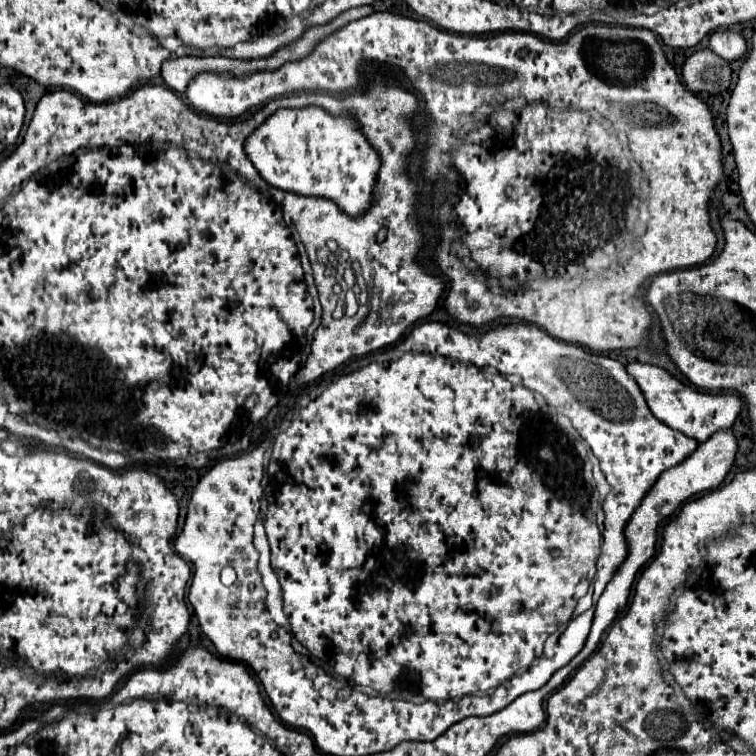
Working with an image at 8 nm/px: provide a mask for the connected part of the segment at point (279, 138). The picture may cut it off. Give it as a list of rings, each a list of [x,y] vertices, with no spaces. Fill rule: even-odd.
[[[322,107],[280,109],[246,139],[246,155],[250,157],[258,173],[262,173],[262,179],[272,187],[300,195],[328,197],[338,203],[338,207],[348,215],[360,215],[372,203],[372,187],[376,181],[380,159],[366,137],[358,131],[358,125],[354,125],[352,117],[348,115],[333,116]]]

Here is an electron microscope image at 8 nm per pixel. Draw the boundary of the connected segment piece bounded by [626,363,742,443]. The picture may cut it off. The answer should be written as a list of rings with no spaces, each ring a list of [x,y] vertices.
[[[628,363],[626,369],[640,385],[650,411],[662,423],[686,433],[688,437],[694,437],[700,443],[706,441],[718,429],[732,427],[732,423],[736,421],[736,417],[742,409],[742,399],[736,393],[702,393],[702,391],[694,389],[692,385],[678,381],[662,367],[646,365],[646,363]]]

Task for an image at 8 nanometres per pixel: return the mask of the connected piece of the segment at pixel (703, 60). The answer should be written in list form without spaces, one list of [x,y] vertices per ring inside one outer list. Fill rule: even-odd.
[[[700,49],[690,55],[682,67],[682,79],[692,93],[722,93],[730,87],[730,63],[716,57],[712,49]]]

